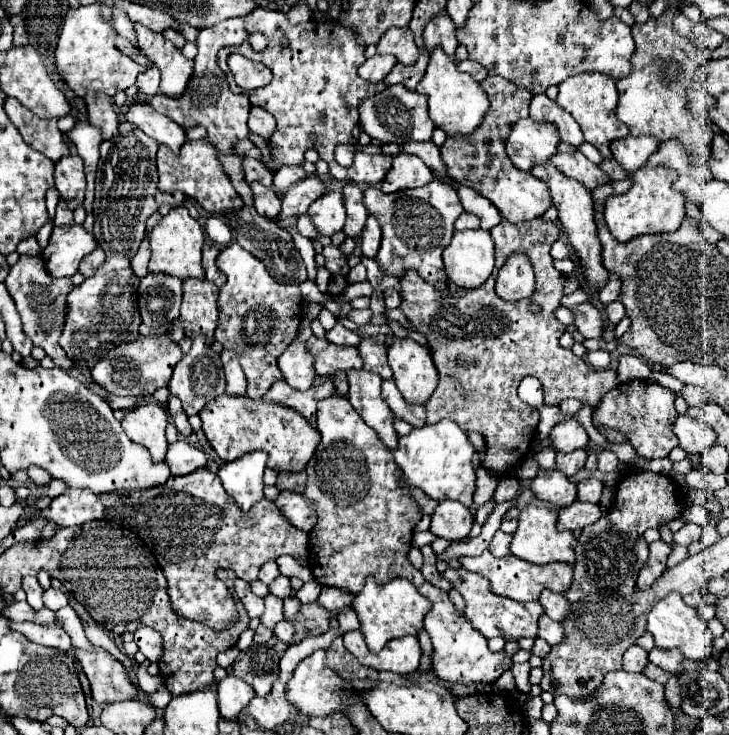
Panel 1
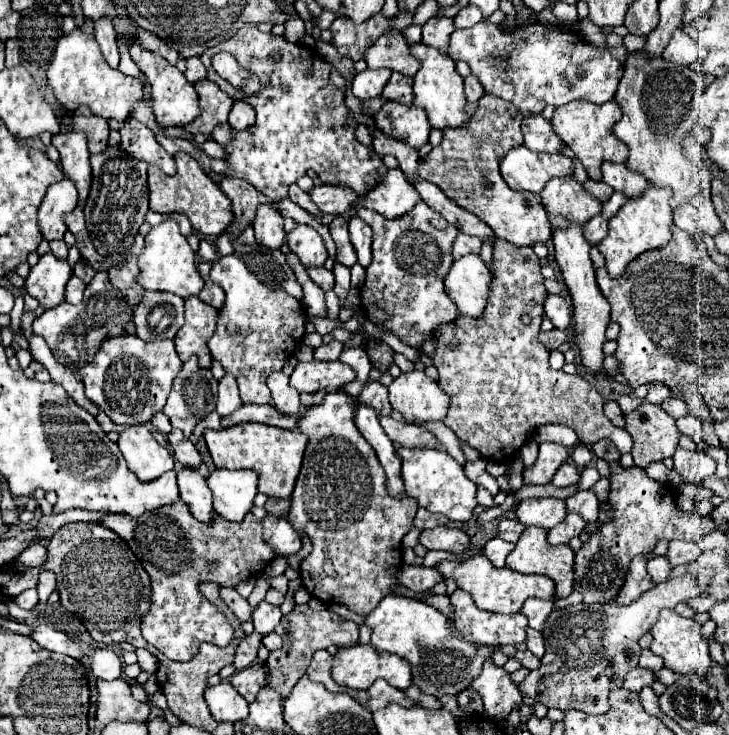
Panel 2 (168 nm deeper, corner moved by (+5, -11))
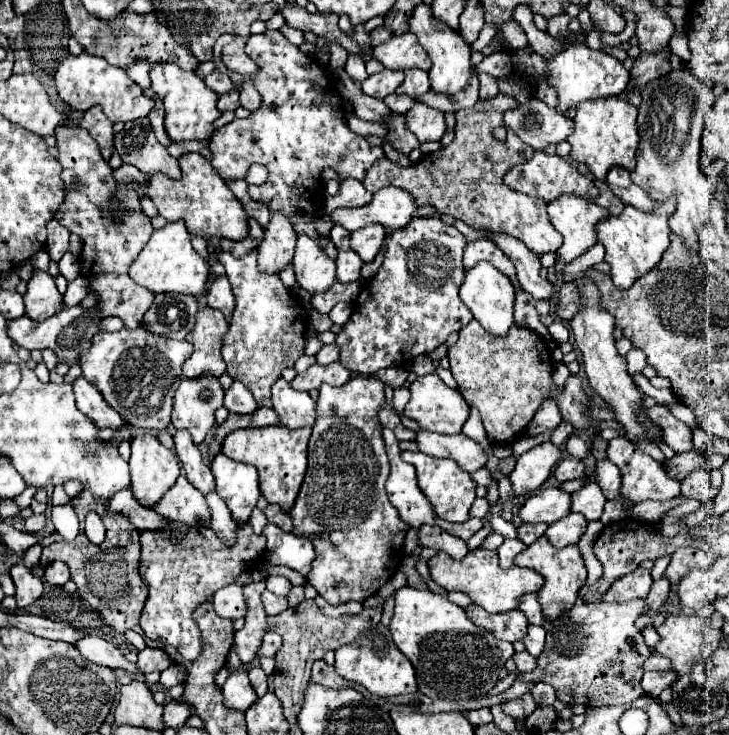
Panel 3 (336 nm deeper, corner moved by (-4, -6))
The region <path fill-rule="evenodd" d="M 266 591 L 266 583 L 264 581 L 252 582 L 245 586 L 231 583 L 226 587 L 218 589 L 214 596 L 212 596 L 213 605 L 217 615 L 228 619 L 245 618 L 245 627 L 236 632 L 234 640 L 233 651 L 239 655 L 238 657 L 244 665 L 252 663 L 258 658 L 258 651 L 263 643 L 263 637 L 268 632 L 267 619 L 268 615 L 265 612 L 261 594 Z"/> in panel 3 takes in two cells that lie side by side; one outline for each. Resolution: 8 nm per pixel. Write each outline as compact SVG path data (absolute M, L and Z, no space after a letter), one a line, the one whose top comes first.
M264 581L252 582L243 586L244 597L247 602L245 627L236 632L233 651L244 665L252 663L258 658L258 651L263 643L263 637L268 632L267 619L261 594L266 591Z
M237 583L218 589L212 596L212 600L217 615L223 618L236 620L247 615L248 608L243 586Z

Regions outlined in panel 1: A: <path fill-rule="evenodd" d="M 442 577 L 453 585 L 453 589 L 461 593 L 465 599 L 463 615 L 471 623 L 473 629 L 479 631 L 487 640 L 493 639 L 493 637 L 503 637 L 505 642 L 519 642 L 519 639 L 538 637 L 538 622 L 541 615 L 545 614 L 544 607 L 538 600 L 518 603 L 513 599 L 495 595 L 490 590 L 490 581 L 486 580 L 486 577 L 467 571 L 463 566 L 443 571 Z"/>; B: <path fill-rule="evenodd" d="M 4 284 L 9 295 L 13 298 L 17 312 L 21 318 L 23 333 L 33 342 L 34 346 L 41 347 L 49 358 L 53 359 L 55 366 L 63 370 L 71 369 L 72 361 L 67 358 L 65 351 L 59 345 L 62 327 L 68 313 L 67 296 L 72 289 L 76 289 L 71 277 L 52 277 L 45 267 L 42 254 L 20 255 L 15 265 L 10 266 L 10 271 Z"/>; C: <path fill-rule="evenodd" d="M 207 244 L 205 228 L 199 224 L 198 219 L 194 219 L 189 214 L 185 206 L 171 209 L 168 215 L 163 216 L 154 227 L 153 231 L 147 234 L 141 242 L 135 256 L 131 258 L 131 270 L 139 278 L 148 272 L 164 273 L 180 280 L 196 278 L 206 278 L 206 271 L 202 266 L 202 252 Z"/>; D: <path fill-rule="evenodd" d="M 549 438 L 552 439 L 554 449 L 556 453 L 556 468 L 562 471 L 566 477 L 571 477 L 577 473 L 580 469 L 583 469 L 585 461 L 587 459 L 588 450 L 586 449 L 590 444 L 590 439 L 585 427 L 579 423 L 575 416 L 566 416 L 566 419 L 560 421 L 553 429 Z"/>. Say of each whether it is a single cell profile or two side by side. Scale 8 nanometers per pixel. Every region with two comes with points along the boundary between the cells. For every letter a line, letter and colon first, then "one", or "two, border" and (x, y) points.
A: one
B: one
C: two, border (147, 235), (150, 249), (147, 264), (148, 271)
D: two, border (585, 448), (580, 447), (567, 452), (557, 452)

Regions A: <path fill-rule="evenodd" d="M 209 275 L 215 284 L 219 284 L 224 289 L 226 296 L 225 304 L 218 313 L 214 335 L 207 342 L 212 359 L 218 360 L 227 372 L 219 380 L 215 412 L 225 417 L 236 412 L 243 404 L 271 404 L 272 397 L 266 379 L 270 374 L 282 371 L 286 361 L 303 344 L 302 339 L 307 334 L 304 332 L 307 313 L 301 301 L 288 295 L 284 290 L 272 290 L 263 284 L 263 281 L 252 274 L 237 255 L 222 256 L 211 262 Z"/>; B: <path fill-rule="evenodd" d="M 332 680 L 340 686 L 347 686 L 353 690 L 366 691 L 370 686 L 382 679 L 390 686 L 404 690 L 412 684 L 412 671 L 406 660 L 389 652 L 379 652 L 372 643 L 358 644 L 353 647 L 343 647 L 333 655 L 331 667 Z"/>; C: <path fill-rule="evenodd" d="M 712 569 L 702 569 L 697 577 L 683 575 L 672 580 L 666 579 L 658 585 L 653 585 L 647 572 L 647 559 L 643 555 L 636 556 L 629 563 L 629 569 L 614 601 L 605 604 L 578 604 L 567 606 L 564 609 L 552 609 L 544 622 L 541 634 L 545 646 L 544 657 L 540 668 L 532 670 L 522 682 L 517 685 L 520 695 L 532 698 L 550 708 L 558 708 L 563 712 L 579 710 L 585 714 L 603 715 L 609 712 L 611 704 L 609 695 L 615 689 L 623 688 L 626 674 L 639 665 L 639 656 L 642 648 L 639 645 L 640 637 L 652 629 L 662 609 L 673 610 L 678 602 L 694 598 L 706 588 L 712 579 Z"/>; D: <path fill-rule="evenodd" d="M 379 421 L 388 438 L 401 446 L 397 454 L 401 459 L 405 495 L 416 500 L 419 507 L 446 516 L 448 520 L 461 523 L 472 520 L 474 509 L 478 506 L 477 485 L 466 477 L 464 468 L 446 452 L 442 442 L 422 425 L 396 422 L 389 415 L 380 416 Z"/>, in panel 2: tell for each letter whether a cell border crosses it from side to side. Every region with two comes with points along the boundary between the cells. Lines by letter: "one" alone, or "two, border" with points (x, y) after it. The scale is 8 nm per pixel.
A: two, border (227, 373), (234, 378), (239, 398), (243, 403)
B: one
C: two, border (653, 586), (630, 603), (620, 604), (612, 601)
D: two, border (401, 447), (438, 448), (445, 451)

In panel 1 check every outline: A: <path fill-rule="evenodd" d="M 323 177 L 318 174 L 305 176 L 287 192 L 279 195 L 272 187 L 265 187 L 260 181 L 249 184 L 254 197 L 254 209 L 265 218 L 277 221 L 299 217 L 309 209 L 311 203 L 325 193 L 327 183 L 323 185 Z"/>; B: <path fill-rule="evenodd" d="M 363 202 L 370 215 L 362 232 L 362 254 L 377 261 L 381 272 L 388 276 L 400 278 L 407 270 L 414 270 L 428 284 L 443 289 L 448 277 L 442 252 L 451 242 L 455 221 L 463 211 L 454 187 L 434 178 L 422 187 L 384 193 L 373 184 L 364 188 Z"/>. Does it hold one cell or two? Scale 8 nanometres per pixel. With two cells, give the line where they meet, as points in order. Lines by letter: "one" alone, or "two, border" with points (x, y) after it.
A: two, border (281, 195), (279, 198), (280, 210), (274, 219)
B: two, border (370, 213), (381, 229), (380, 244), (374, 259)

